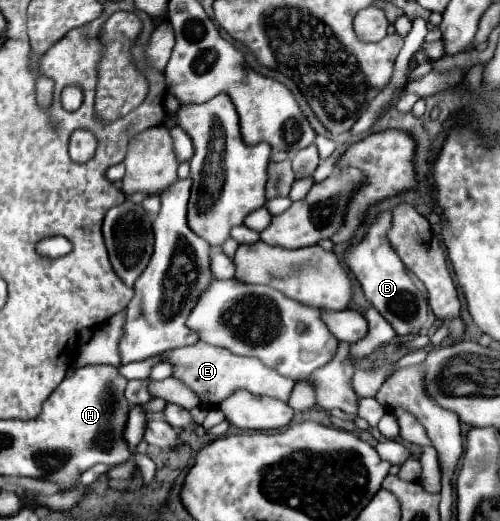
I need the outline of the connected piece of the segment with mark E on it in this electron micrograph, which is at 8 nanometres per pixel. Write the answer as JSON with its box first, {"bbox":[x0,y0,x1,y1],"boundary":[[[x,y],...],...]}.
{"bbox":[160,342,296,406],"boundary":[[[204,342],[168,350],[168,352],[160,354],[160,358],[162,358],[162,362],[172,364],[172,368],[174,368],[172,376],[178,378],[180,382],[184,382],[190,390],[194,390],[200,398],[200,404],[210,404],[210,406],[218,406],[226,396],[230,396],[232,392],[236,392],[240,388],[244,388],[256,396],[272,396],[272,398],[286,402],[296,384],[292,378],[280,376],[276,370],[264,366],[256,358],[236,356],[224,348],[216,348],[216,346],[210,346]]]}

